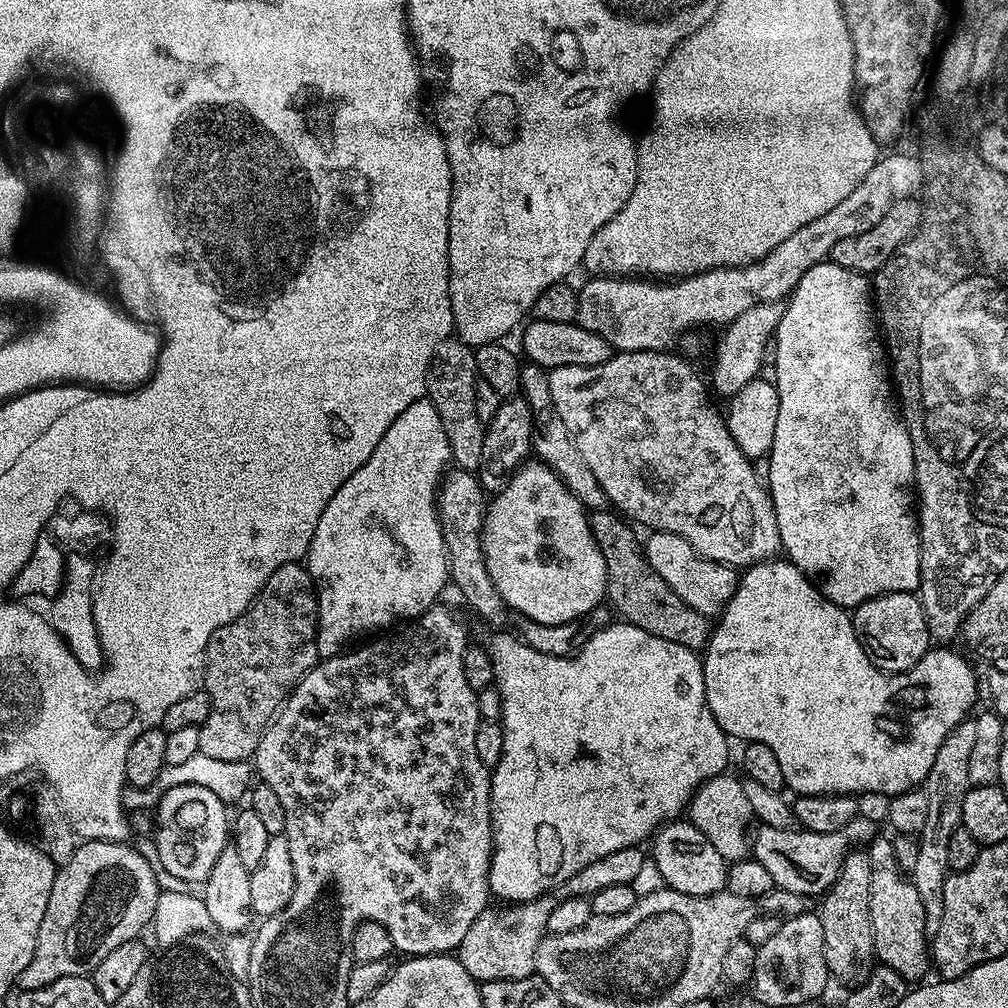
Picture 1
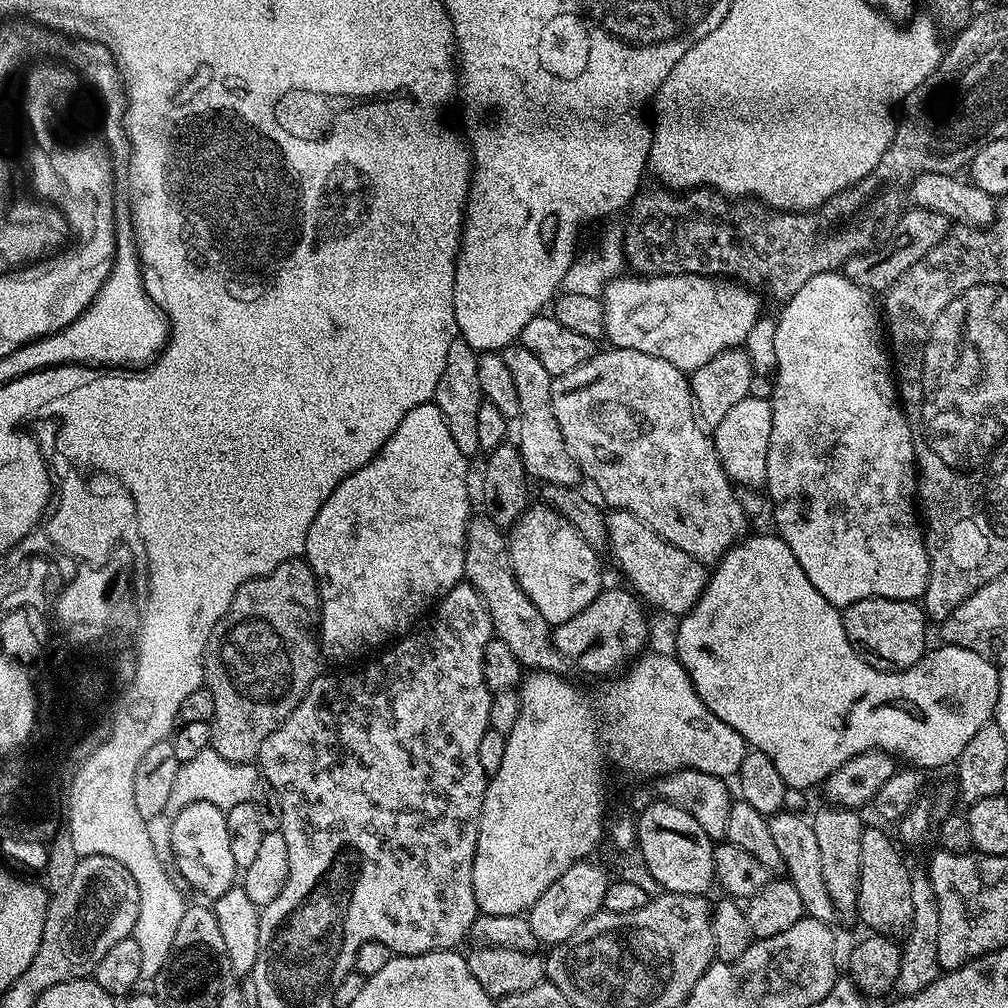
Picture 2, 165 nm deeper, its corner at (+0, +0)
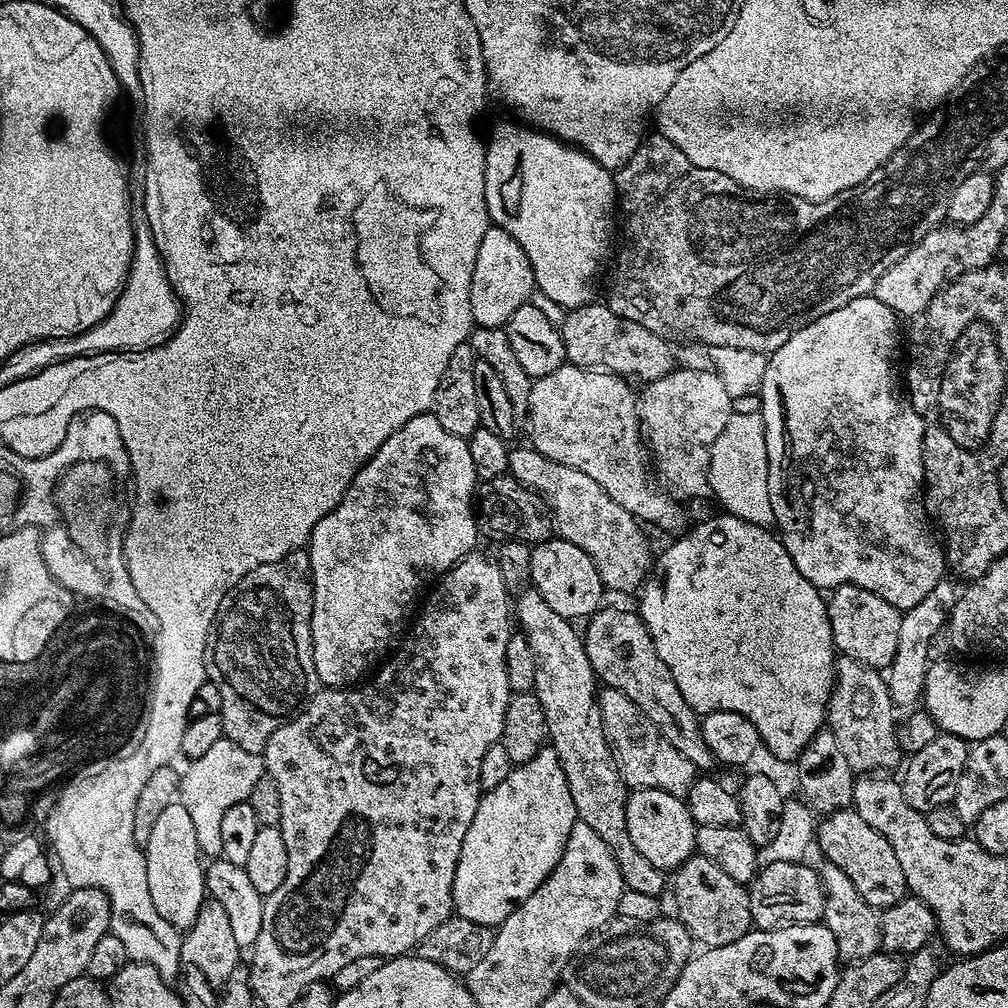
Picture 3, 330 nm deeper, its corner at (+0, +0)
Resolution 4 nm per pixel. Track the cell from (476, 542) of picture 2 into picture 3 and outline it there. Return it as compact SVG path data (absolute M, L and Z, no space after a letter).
M528 586L514 600L514 620L524 633L530 650L534 650L538 702L546 714L550 747L558 754L558 762L574 798L574 810L579 823L594 830L597 841L608 847L624 888L658 897L666 888L666 874L656 868L634 847L630 830L626 830L626 802L629 788L620 777L620 768L602 726L602 710L598 695L598 681L586 658L586 650L577 625L557 614L538 590Z

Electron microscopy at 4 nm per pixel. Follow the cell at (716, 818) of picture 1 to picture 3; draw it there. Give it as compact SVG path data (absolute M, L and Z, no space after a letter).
M601 687L598 692L600 709L602 710L602 726L606 730L606 738L611 744L616 758L616 765L620 768L620 777L629 790L649 788L650 790L666 790L666 794L687 797L690 786L698 779L698 769L686 754L674 750L670 742L638 710L636 703L626 698L618 690Z

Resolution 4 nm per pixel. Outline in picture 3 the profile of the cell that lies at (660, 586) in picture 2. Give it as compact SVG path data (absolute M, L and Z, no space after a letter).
M531 446L513 447L509 451L508 472L515 480L539 492L547 500L552 509L555 535L586 550L605 589L635 593L648 579L654 563L654 552L652 556L652 548L644 537L645 529L641 521L622 510L622 506L618 506L618 502L614 502L614 498L610 498L610 494L606 494L606 490L602 490L594 478L582 474L582 470L574 466L562 466L562 462L546 458Z

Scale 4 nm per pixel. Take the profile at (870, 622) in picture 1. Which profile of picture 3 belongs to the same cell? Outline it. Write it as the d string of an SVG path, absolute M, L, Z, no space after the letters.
M843 584L831 589L826 603L830 630L840 656L848 656L851 660L877 670L886 670L892 665L894 654L898 654L898 633L902 627L901 609L890 606L886 598L878 598L878 594L862 590L862 586L853 584Z

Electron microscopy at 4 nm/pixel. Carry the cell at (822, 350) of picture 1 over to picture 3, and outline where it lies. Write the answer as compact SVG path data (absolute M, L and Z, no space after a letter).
M871 294L859 296L830 314L822 314L814 322L798 329L776 352L767 357L764 384L758 393L760 414L764 417L766 454L769 460L769 500L773 506L773 518L778 529L780 541L786 546L794 566L812 583L815 588L831 590L843 584L862 586L886 598L890 606L907 610L918 606L934 586L946 576L946 548L924 508L924 419L914 410L905 389L896 381L892 373L892 360L896 356L896 347L902 344L902 324L890 306L882 306L878 298Z

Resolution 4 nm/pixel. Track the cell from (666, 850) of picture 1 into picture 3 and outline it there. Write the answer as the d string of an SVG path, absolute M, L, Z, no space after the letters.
M637 788L629 791L626 802L626 830L641 854L665 874L680 868L696 852L697 824L690 814L687 803L666 790Z

